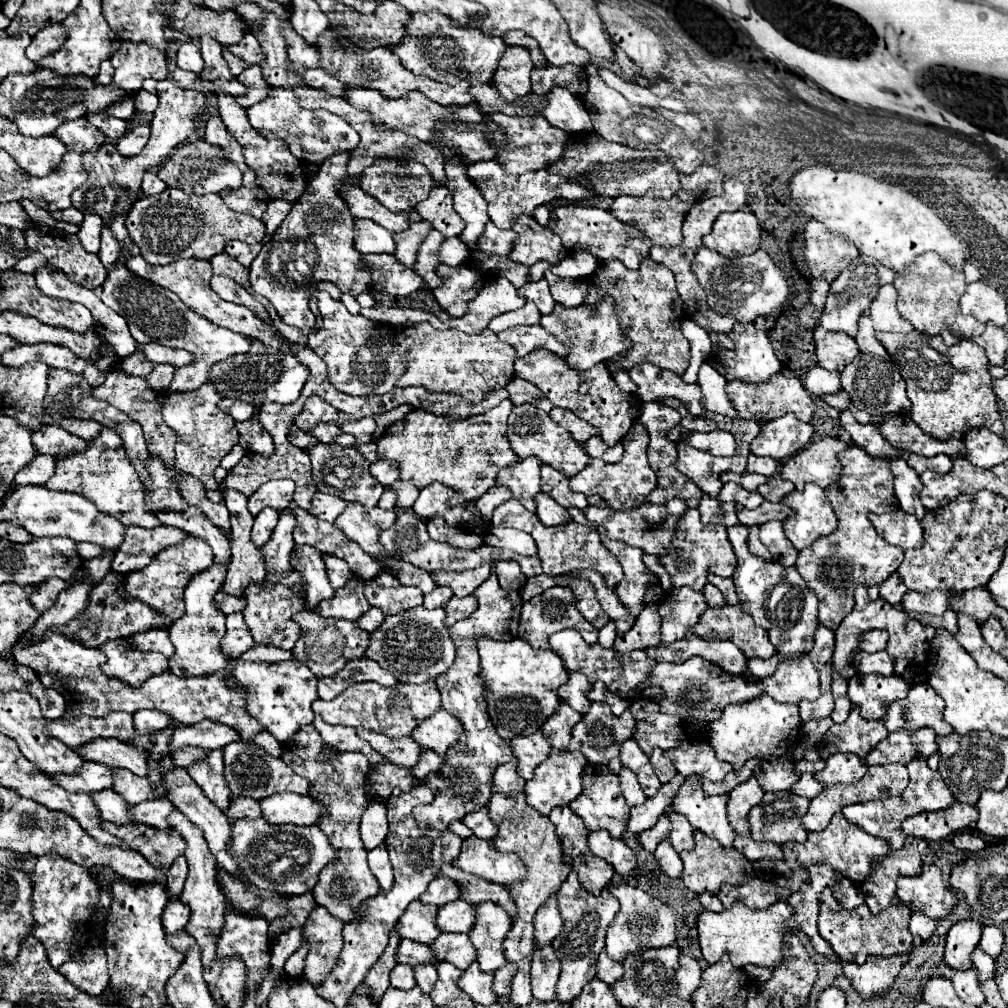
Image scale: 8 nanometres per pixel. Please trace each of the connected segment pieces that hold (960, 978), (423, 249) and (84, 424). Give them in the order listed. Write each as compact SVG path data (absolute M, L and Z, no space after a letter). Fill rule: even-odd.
M974 968L970 970L964 970L964 972L956 972L954 970L954 976L952 976L952 984L956 988L956 994L968 1002L968 1004L974 1004L974 1006L980 1006L984 1002L984 994L980 992L980 982L978 982L978 972Z
M430 232L428 238L424 240L424 244L420 246L420 254L418 254L418 262L414 266L414 270L426 280L428 288L438 288L440 284L444 284L444 278L436 276L436 268L440 266L440 260L438 260L438 252L440 252L440 246L444 242L444 236L440 236L440 232Z
M46 414L46 424L50 424L50 422L62 426L62 428L66 428L70 434L76 434L76 436L86 438L86 440L94 440L94 438L100 434L100 430L102 430L102 426L100 426L98 422L90 422L90 420L76 420L76 418L62 420L62 422L54 422L54 420Z

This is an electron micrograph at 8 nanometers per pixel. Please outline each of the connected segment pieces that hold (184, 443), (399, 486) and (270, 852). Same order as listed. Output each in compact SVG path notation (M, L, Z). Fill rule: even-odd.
M208 382L192 392L168 392L164 396L164 406L162 406L164 422L178 434L176 468L180 472L194 474L198 480L202 480L208 498L212 502L222 502L222 492L218 490L216 480L212 480L212 472L220 466L220 460L238 442L236 422L232 416L228 416L218 408L220 400L222 400L220 392L216 392L216 388Z
M400 480L400 482L396 482L394 486L392 486L396 492L398 492L398 502L396 502L396 506L398 508L404 508L404 510L408 510L414 502L416 502L416 496L420 494L420 490L416 488L416 486L412 486L412 482L404 482L404 480Z
M264 818L232 822L232 854L252 884L290 896L312 892L320 870L336 858L336 850L318 826L268 824Z

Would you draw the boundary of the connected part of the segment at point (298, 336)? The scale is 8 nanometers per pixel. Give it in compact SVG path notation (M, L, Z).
M254 296L260 304L264 304L264 308L266 308L266 312L270 314L270 320L272 320L272 324L276 326L276 330L286 338L286 340L290 340L290 342L296 342L296 344L300 344L300 346L306 346L308 344L308 334L310 334L310 330L308 328L304 328L304 330L298 330L298 328L292 328L292 326L286 326L282 320L280 320L280 316L276 314L276 310L272 308L272 304L266 300L266 298L262 298L262 296Z

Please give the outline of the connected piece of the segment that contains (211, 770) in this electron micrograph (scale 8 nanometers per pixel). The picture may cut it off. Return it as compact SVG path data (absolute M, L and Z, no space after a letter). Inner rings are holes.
M210 750L202 762L196 762L188 768L188 774L202 788L204 796L208 796L208 800L212 800L212 804L216 804L222 812L228 810L230 792L228 792L228 784L224 780L222 750Z

